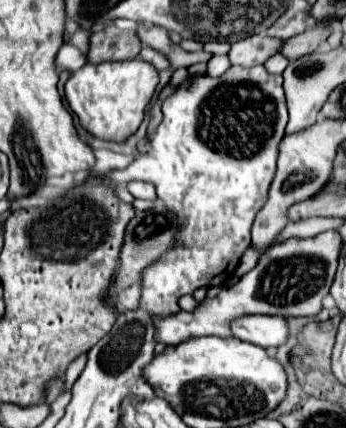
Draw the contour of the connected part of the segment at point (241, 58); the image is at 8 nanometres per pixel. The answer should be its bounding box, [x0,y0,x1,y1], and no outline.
[230,36,284,68]

